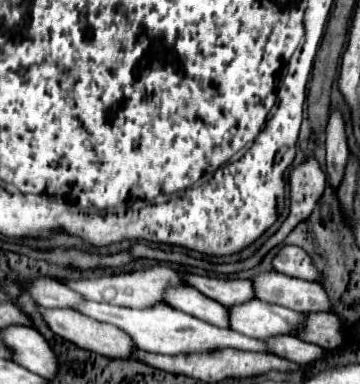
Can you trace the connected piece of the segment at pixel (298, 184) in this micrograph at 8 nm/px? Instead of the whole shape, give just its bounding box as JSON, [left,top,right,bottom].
[265,156,325,246]

